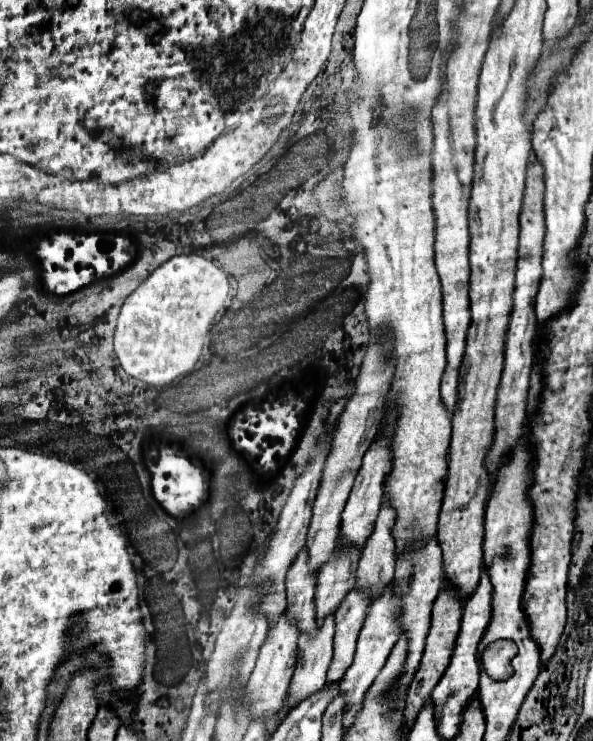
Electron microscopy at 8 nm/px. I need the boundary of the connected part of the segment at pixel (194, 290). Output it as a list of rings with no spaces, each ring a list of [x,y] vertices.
[[[178,254],[158,266],[122,304],[114,332],[114,352],[122,370],[148,386],[168,386],[194,370],[204,336],[228,298],[228,276],[198,254]]]

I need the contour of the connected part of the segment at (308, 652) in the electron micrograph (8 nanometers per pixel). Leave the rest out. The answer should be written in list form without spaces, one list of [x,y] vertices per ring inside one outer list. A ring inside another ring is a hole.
[[[332,612],[322,620],[314,634],[300,634],[298,666],[290,682],[290,708],[326,684],[326,670],[332,662],[334,630],[336,622]]]

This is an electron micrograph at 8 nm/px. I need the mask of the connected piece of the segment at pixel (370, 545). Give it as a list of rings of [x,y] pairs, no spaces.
[[[384,500],[374,524],[374,530],[362,548],[362,558],[358,564],[358,586],[374,598],[384,584],[394,578],[396,562],[396,542],[392,528],[396,522],[396,510],[392,510],[390,500]]]

